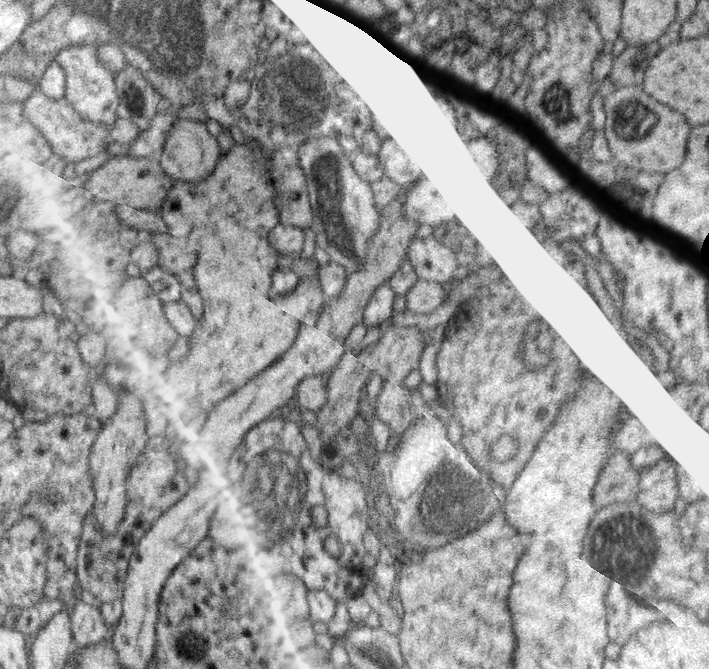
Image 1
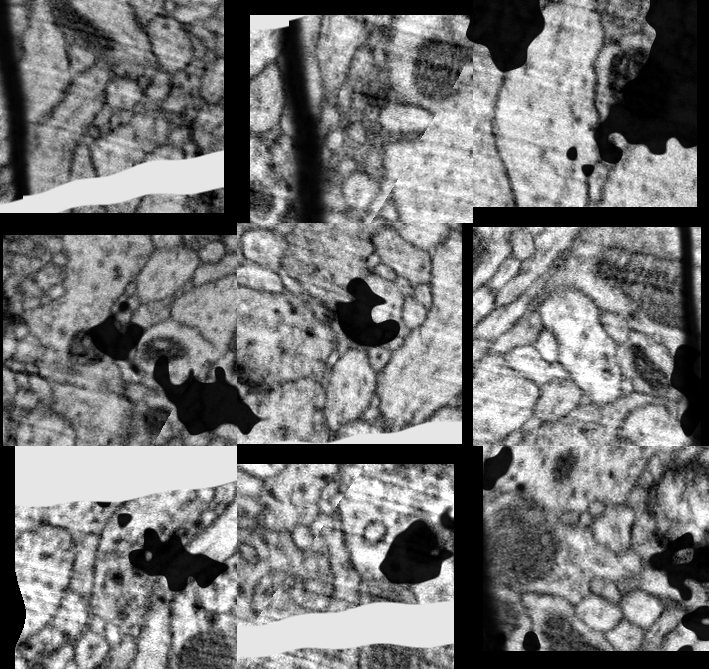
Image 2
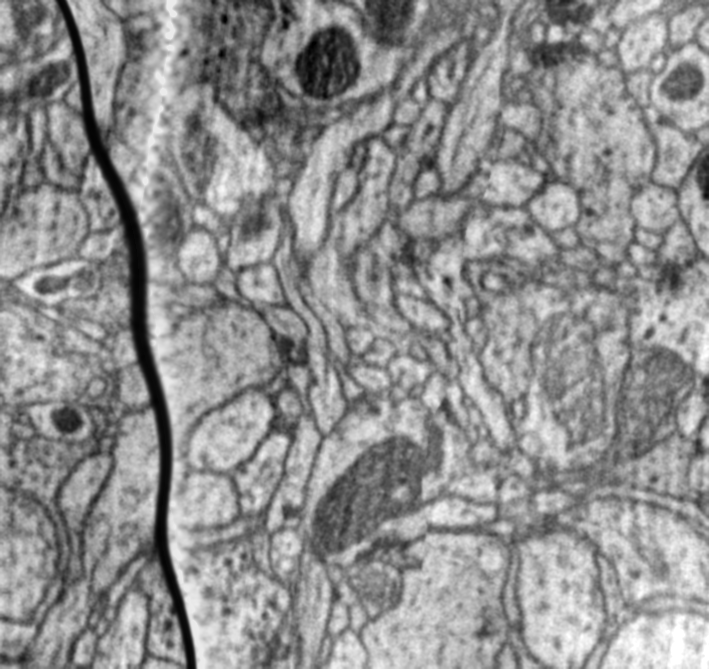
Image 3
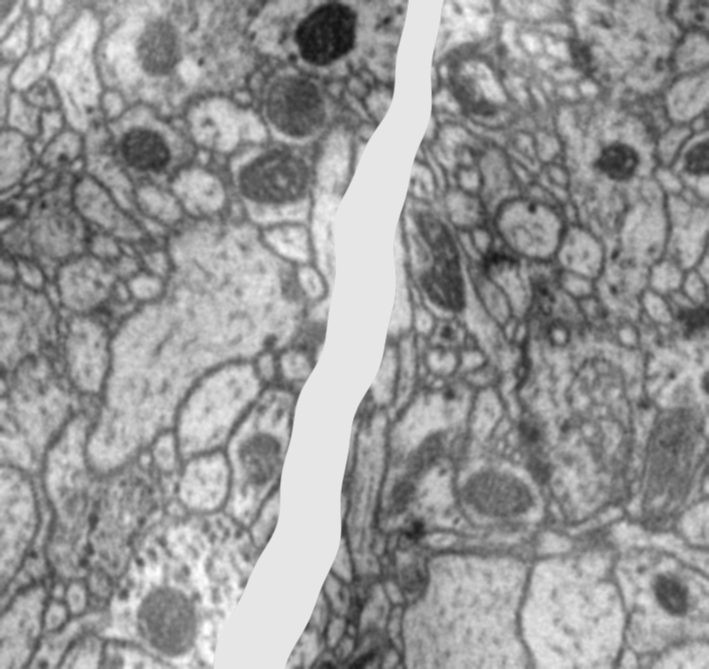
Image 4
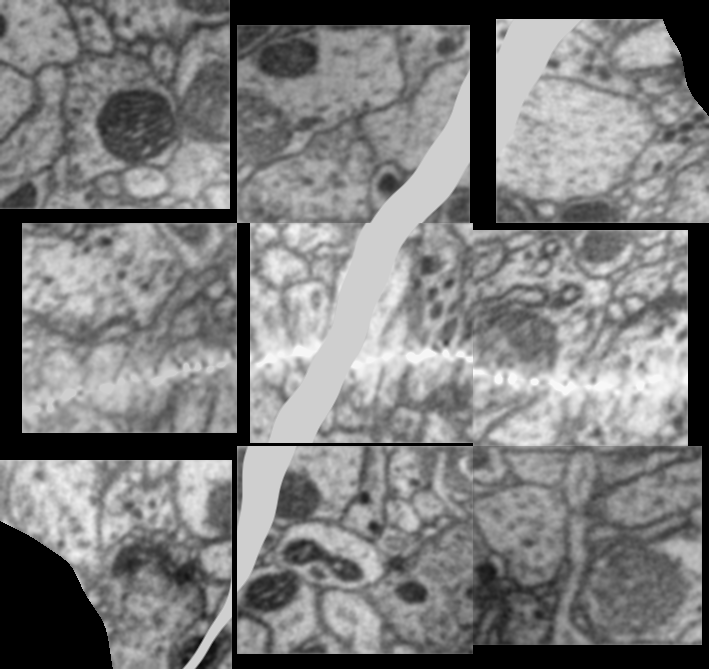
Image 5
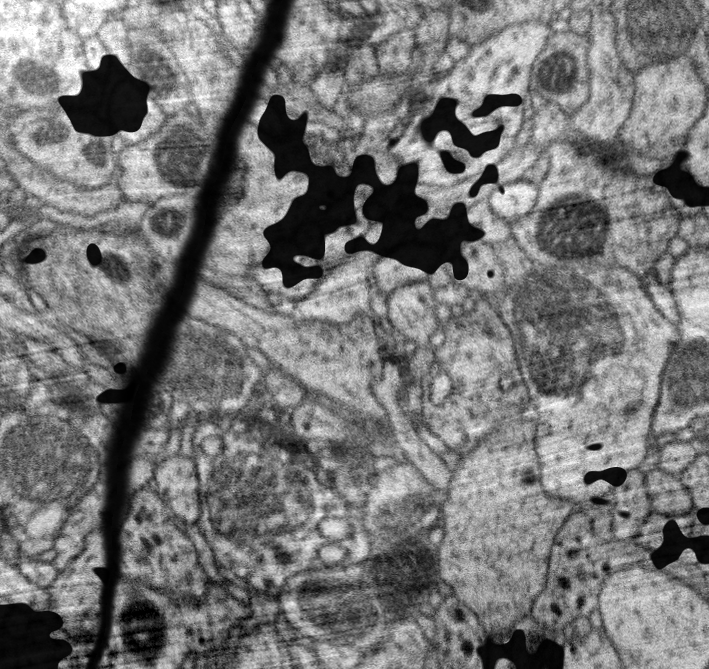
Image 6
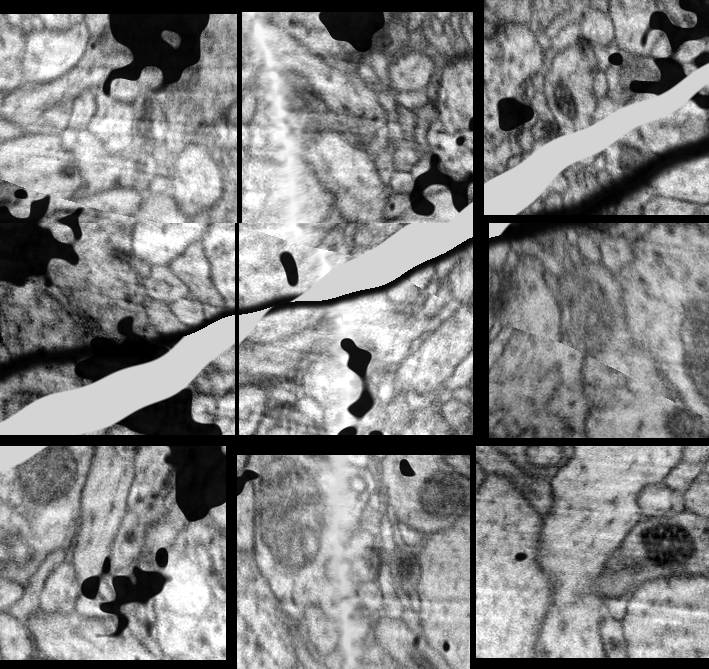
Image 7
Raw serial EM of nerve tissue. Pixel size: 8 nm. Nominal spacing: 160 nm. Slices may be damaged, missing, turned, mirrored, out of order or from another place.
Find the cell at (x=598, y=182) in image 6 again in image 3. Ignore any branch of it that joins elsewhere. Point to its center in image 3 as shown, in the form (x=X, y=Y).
(x=676, y=150)

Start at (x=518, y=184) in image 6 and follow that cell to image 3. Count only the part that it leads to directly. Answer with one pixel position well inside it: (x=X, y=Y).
(x=554, y=207)

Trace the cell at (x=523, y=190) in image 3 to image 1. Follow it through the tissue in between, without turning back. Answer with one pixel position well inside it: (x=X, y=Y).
(x=433, y=200)

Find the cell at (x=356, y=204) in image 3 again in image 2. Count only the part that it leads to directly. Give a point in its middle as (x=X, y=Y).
(x=613, y=532)

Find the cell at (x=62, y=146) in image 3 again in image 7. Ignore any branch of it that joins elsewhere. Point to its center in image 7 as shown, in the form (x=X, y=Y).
(x=104, y=172)

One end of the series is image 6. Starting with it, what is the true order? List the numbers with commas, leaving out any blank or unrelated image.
6, 5, 7, 1, 2, 4, 3

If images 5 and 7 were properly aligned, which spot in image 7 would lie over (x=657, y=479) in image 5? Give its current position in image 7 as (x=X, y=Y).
(x=108, y=538)

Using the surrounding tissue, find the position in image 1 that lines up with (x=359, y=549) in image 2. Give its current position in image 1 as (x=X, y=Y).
(x=627, y=301)

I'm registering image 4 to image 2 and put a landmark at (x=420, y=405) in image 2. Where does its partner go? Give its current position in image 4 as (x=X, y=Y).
(x=171, y=393)

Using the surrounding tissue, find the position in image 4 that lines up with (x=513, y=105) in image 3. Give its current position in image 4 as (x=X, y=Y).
(x=551, y=157)

